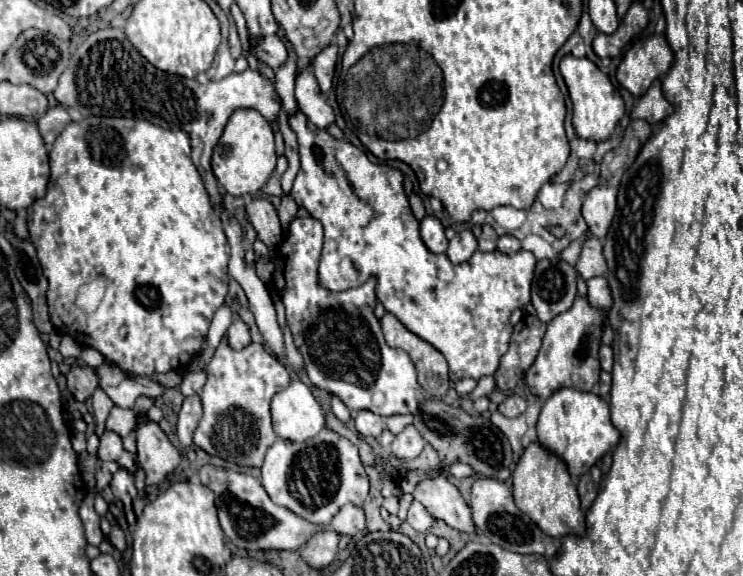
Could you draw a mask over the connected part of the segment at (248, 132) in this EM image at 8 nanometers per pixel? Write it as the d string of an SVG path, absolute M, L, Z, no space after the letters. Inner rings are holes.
M236 109L228 119L228 125L214 147L212 171L220 187L230 195L252 195L262 189L268 177L276 169L274 131L270 123L256 109Z

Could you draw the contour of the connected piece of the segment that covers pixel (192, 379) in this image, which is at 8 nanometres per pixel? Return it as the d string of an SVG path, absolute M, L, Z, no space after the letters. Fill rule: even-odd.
M184 373L182 383L180 383L182 395L184 395L184 397L198 395L200 389L204 387L204 381L206 381L206 373Z

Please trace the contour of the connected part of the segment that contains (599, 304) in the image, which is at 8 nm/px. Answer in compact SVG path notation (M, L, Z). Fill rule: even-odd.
M592 277L586 281L588 285L588 301L594 309L600 309L604 315L608 315L610 307L612 307L612 297L610 297L610 289L604 277Z

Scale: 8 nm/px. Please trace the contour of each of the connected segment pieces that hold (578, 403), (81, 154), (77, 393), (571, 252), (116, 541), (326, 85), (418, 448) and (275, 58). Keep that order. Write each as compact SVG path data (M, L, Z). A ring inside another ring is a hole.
M560 389L544 401L536 423L536 433L538 441L566 463L574 479L584 475L598 457L616 447L620 441L620 433L610 421L608 403L594 393L582 393L576 389Z
M88 117L82 121L76 121L60 133L56 139L52 151L50 151L50 183L48 193L44 199L36 201L32 207L28 207L28 229L30 229L30 241L36 247L44 277L48 279L48 309L52 325L58 333L70 335L76 343L84 347L98 349L104 359L112 365L118 365L122 371L130 375L152 375L152 373L166 373L172 369L186 369L188 361L200 351L204 337L208 333L208 325L212 321L212 315L218 307L224 305L226 293L228 293L228 239L224 237L224 227L220 221L220 213L210 203L210 197L204 189L204 181L192 163L190 157L190 137L184 131L170 131L158 125L152 125L148 121L136 121L130 117ZM102 277L106 280L106 295L92 315L82 313L74 305L74 297L80 285Z
M72 365L70 371L66 373L66 379L68 379L68 389L70 393L76 397L76 401L84 403L92 393L94 389L100 385L100 379L98 379L98 373L88 367L88 365Z
M587 232L579 240L573 241L567 248L565 248L561 252L559 258L574 267L578 261L582 245L587 237L590 237L590 235L591 234Z
M112 527L112 533L108 535L108 541L122 553L126 549L126 539L124 539L124 531L120 527Z
M330 43L318 53L318 73L320 73L320 89L328 91L332 87L332 77L336 71L336 59L338 59L338 45Z
M408 425L402 433L396 435L390 449L398 459L410 461L410 459L416 459L422 453L424 445L426 445L426 441L420 437L420 433L414 429L414 425Z
M278 35L264 37L264 41L260 41L260 45L252 49L252 53L272 69L278 69L288 61L288 49Z

